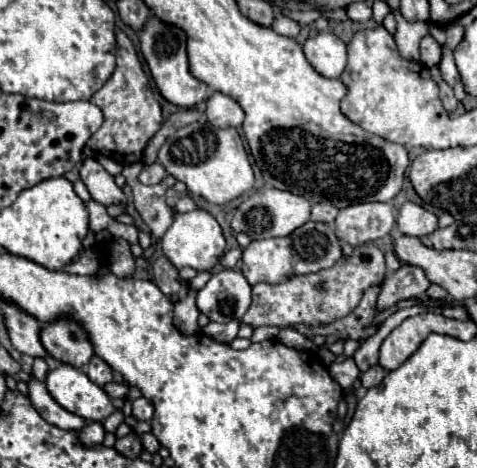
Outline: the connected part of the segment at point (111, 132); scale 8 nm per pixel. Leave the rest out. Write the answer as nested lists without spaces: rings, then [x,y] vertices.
[[[117,31],[117,67],[109,81],[91,97],[91,103],[103,111],[103,125],[89,139],[87,147],[115,159],[121,165],[141,161],[143,149],[147,147],[149,139],[159,131],[163,117],[161,107],[149,89],[149,79],[143,73],[137,51],[123,31]]]

